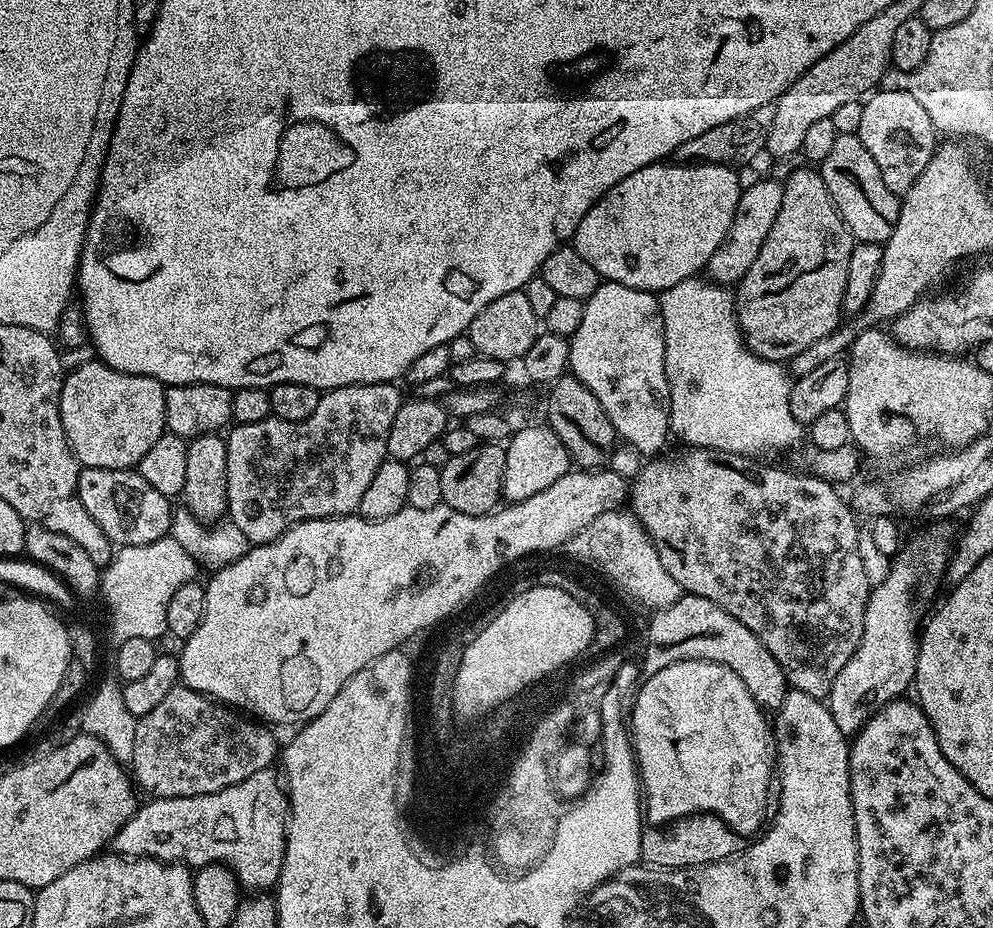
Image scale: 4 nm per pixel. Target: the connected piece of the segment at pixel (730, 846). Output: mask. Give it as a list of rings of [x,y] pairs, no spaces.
[[[700,813],[686,816],[668,828],[645,827],[640,836],[641,859],[650,866],[660,868],[692,868],[726,860],[744,851],[745,837],[733,831],[716,815]]]

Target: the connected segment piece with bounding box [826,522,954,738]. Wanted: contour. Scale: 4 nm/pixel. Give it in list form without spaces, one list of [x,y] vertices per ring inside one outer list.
[[[943,523],[933,524],[936,525],[914,537],[909,544],[907,541],[903,551],[892,560],[890,574],[869,591],[866,622],[858,650],[854,650],[850,662],[842,666],[838,678],[834,678],[834,686],[830,686],[826,703],[838,730],[846,737],[855,736],[880,707],[903,697],[907,693],[904,691],[913,687],[918,647],[916,591],[923,586],[927,576],[945,575],[948,557],[954,551],[954,536],[940,525]]]

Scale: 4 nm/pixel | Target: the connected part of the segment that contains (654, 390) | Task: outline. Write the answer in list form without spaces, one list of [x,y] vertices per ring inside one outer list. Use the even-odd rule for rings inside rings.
[[[613,280],[602,282],[598,286],[596,293],[591,296],[591,298],[584,301],[582,326],[578,326],[578,330],[570,338],[570,358],[568,359],[568,366],[571,375],[577,376],[577,378],[588,387],[590,394],[594,394],[594,398],[598,398],[598,402],[602,402],[602,410],[606,410],[606,414],[614,426],[616,435],[621,441],[625,440],[630,447],[637,448],[640,452],[652,452],[648,454],[656,454],[661,451],[659,448],[662,447],[667,440],[670,440],[670,429],[668,426],[670,422],[670,386],[666,378],[666,362],[664,361],[664,327],[662,326],[660,301],[653,293],[634,290],[630,286],[622,286]]]

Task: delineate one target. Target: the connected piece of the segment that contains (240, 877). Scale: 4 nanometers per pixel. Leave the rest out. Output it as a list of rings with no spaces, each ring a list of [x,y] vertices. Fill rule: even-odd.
[[[272,768],[266,770],[258,770],[258,774],[250,774],[250,778],[242,778],[242,782],[238,782],[234,786],[226,786],[226,790],[215,792],[214,794],[198,794],[197,796],[187,796],[186,798],[152,798],[147,802],[141,803],[136,809],[136,813],[127,820],[122,826],[122,830],[118,830],[118,834],[112,839],[111,847],[115,849],[119,855],[129,858],[147,858],[149,860],[162,860],[169,864],[183,864],[189,869],[195,870],[204,868],[207,864],[224,864],[235,874],[237,883],[241,889],[247,890],[252,894],[264,894],[269,890],[275,889],[280,883],[280,871],[282,870],[282,862],[284,861],[284,851],[286,850],[286,842],[288,841],[288,818],[290,809],[288,807],[288,793],[285,785],[282,783],[281,777],[275,776]]]

